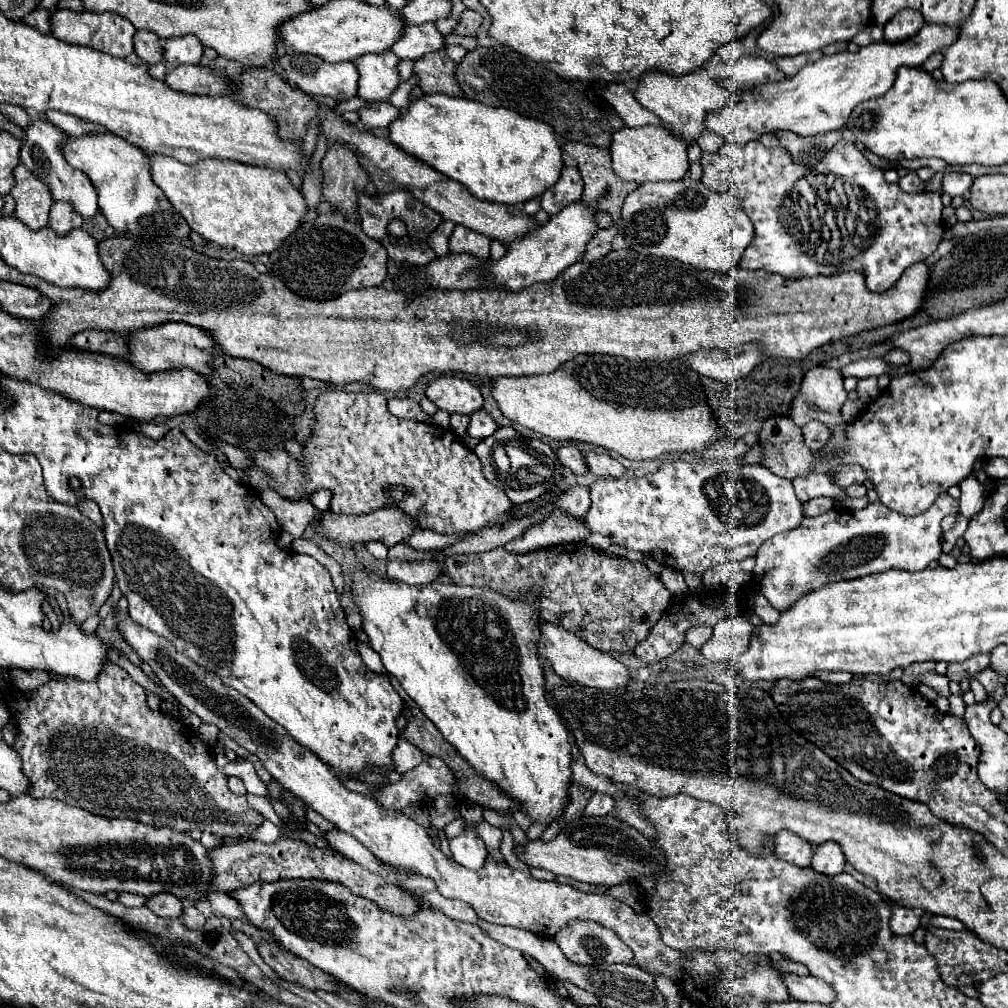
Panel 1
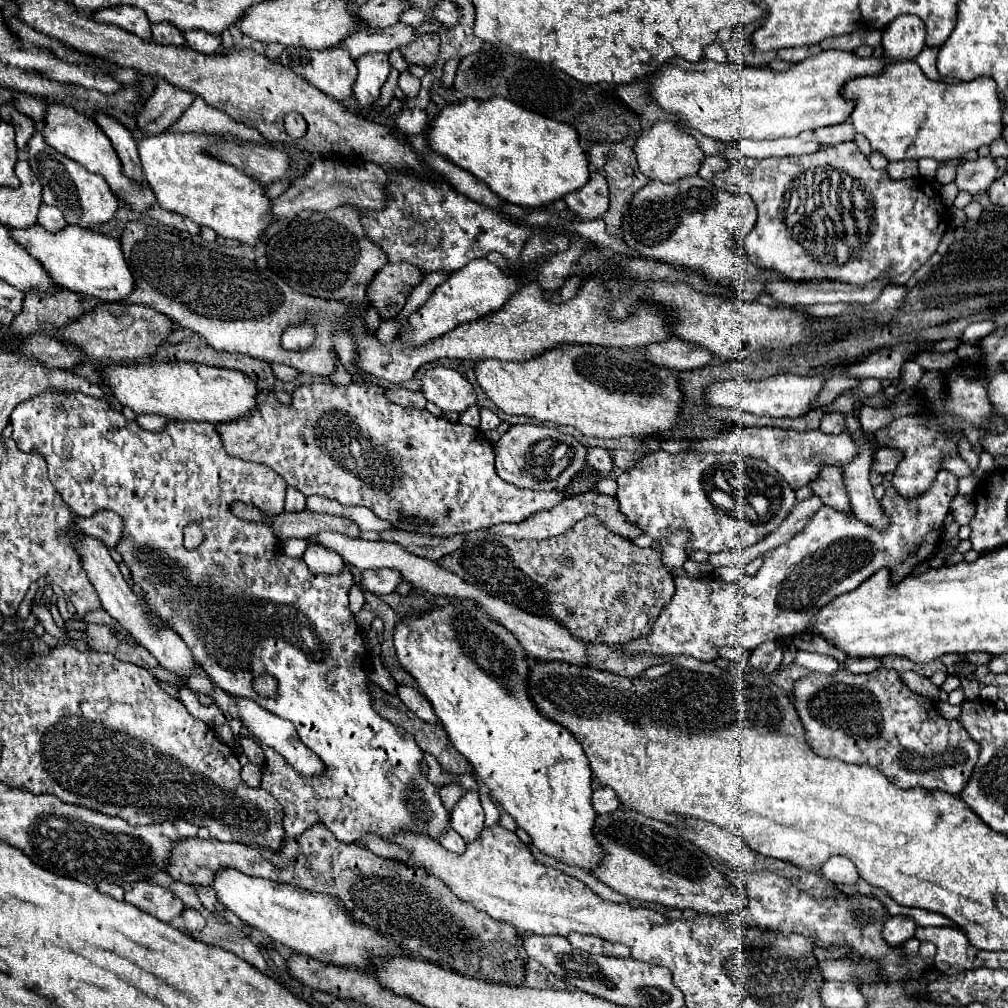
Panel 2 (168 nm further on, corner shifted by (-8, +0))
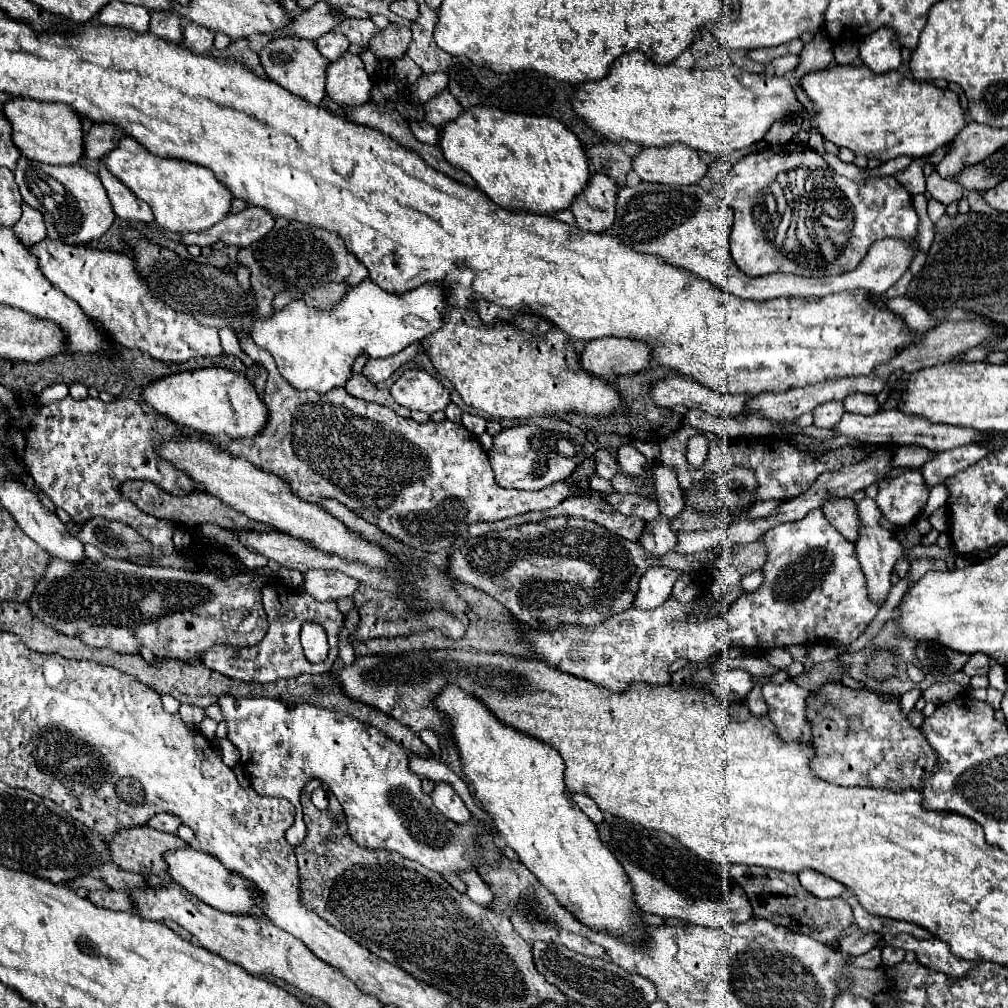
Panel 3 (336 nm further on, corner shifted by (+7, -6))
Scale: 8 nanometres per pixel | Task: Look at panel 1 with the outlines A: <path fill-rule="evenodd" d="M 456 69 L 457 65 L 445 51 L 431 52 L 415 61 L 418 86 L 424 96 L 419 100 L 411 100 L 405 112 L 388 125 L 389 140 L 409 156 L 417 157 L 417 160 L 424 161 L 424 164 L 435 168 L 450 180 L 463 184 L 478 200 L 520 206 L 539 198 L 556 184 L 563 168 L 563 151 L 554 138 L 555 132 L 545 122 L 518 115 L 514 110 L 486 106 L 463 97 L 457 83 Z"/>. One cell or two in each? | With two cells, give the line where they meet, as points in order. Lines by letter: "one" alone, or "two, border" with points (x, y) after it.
A: two, border (424, 95), (444, 93), (462, 97)

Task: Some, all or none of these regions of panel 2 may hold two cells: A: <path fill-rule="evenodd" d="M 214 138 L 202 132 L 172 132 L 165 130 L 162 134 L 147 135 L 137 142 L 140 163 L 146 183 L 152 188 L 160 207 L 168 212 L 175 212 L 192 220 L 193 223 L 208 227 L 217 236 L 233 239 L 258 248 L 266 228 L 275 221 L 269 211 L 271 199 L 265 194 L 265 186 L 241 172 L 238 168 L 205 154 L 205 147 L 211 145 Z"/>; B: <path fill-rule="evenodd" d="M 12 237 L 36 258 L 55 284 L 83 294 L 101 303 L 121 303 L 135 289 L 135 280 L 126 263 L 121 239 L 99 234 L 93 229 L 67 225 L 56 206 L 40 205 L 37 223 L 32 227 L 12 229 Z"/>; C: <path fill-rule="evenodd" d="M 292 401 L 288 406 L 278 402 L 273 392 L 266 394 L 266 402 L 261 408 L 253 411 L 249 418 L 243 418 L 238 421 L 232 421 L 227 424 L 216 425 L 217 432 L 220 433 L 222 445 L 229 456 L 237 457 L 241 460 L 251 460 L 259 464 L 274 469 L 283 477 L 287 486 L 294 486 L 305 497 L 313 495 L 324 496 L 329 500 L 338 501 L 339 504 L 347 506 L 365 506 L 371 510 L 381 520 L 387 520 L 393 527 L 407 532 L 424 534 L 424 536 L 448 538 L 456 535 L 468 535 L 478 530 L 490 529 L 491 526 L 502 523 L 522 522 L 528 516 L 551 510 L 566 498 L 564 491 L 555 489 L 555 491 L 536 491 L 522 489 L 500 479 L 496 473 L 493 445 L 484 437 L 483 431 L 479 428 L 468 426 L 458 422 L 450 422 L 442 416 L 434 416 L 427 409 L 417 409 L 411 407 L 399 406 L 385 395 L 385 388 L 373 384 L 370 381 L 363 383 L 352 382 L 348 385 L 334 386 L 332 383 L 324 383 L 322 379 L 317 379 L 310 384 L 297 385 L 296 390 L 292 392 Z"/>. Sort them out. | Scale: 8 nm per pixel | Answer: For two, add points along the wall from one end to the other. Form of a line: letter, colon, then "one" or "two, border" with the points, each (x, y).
A: one
B: two, border (36, 223), (46, 230), (53, 232), (64, 227), (66, 224)
C: one

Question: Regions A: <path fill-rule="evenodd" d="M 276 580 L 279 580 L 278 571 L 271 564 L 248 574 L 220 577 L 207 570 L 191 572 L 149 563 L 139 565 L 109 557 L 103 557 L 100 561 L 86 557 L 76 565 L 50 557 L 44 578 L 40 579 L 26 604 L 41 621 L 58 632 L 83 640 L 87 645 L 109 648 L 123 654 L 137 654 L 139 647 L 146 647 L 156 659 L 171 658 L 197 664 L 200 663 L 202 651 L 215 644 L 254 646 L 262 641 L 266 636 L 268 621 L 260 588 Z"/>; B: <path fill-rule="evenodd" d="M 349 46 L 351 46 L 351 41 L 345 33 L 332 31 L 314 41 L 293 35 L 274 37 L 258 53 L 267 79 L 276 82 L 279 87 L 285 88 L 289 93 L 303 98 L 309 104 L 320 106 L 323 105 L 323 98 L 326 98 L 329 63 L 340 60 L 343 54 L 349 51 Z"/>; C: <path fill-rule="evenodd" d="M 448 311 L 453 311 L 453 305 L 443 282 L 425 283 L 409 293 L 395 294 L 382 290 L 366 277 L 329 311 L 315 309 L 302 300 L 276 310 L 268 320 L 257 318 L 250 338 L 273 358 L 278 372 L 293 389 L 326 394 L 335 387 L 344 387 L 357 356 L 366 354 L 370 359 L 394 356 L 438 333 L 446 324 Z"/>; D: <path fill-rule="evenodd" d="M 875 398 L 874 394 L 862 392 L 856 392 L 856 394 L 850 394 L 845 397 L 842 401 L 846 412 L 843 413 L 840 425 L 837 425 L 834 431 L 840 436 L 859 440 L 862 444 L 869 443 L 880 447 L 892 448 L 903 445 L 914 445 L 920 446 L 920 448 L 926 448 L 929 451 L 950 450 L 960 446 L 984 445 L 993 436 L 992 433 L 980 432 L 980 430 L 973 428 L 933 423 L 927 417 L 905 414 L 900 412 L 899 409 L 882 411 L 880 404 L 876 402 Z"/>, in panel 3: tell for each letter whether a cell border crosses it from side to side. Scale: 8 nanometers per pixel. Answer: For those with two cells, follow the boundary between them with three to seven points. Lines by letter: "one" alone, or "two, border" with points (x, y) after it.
A: one
B: two, border (314, 40), (316, 48), (330, 61)
C: one
D: two, border (881, 411), (876, 411), (871, 415), (846, 412)

